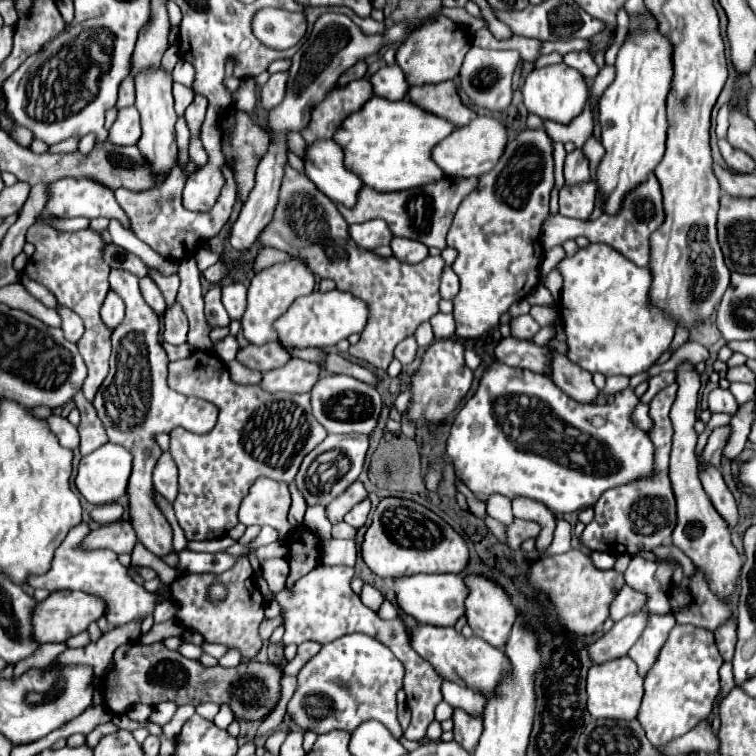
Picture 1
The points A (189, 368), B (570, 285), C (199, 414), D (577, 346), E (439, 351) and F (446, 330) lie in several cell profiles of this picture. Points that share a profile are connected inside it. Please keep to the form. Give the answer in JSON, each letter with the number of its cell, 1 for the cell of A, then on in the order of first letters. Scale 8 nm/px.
{"A":1,"B":2,"C":3,"D":2,"E":4,"F":5}

